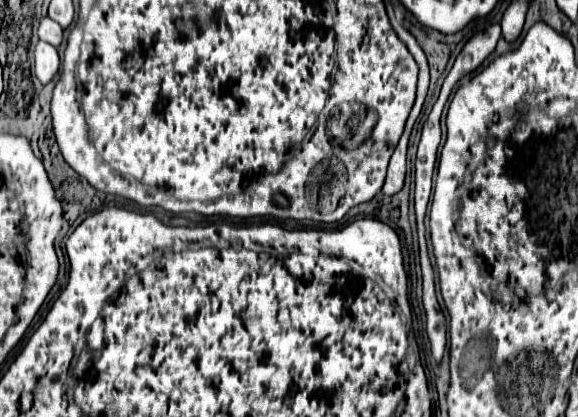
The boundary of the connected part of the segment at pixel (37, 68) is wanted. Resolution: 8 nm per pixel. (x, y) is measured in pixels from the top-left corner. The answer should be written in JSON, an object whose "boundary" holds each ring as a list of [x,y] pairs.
{"boundary":[[[38,41],[32,57],[32,73],[38,77],[40,83],[48,83],[58,73],[58,69],[60,69],[60,59],[56,47]]]}

